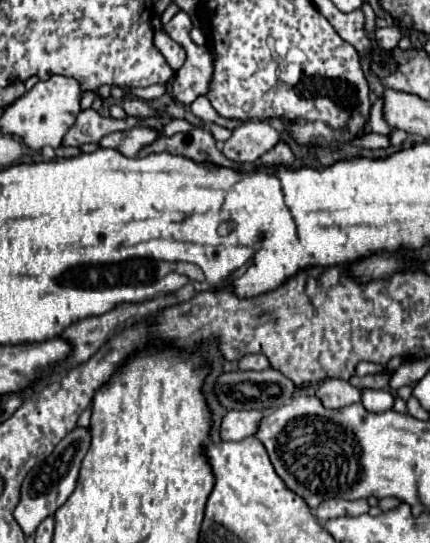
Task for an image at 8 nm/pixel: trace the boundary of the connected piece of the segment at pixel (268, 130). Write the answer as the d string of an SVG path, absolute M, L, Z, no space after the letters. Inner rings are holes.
M249 121L233 129L231 139L223 145L223 155L241 165L255 163L261 155L279 143L277 129L267 121Z

